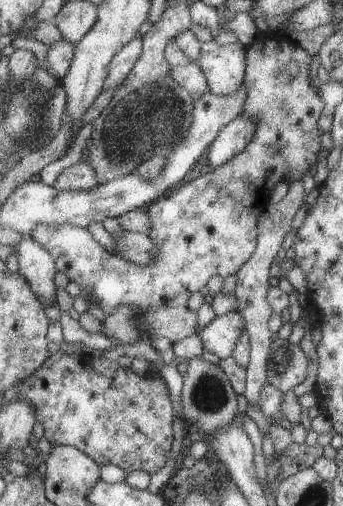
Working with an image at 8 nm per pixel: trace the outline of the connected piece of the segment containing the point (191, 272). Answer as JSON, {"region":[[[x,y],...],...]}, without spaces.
{"region":[[[257,30],[252,43],[246,45],[245,48],[245,75],[243,79],[244,83],[242,83],[247,89],[247,98],[245,99],[242,114],[255,123],[253,138],[246,144],[246,147],[244,147],[240,153],[235,154],[222,165],[212,168],[211,171],[202,175],[200,174],[200,176],[181,185],[178,189],[172,189],[164,198],[154,200],[148,205],[147,214],[151,219],[151,228],[148,237],[158,250],[158,253],[154,256],[153,262],[146,265],[135,264],[118,255],[113,255],[112,252],[103,248],[101,244],[90,235],[90,232],[86,228],[70,224],[38,224],[29,231],[28,237],[34,240],[40,247],[45,248],[47,252],[50,252],[50,255],[54,258],[56,269],[64,273],[70,282],[76,283],[80,289],[84,289],[88,295],[91,295],[91,299],[104,312],[104,315],[106,315],[108,311],[109,313],[112,313],[118,306],[132,306],[135,311],[140,313],[146,312],[149,308],[156,310],[160,307],[175,308],[186,306],[186,299],[188,299],[194,291],[198,291],[200,287],[204,287],[210,277],[213,275],[220,275],[220,277],[225,278],[226,276],[234,275],[238,271],[238,268],[252,255],[254,248],[257,245],[257,217],[266,206],[267,191],[271,190],[272,186],[276,185],[278,181],[292,183],[294,180],[300,180],[302,173],[307,171],[314,163],[316,152],[320,149],[320,135],[317,128],[317,121],[323,103],[312,90],[310,79],[307,78],[309,63],[310,57],[295,41],[278,41],[278,39],[274,39],[273,34],[263,33],[260,30]]]}

